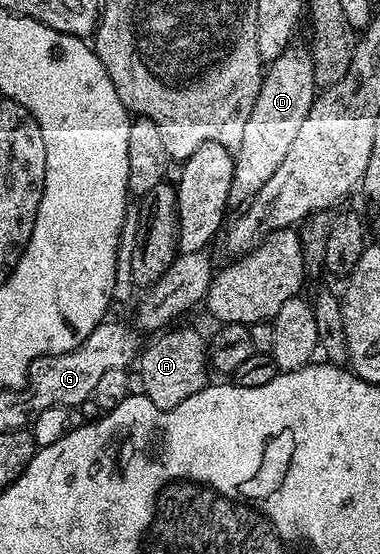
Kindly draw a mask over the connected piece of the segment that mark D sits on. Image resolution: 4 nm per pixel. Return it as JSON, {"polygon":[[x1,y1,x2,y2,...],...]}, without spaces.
{"polygon":[[305,48,287,49,265,70,252,115,248,115,248,123,244,126,244,139,240,139,240,147,236,150,230,188,231,206,245,206,251,197,258,194,260,187,272,179,276,167,284,163,284,155,288,155,292,139,296,139,296,131,300,131,304,124,304,115,308,115,315,96,313,65]]}

